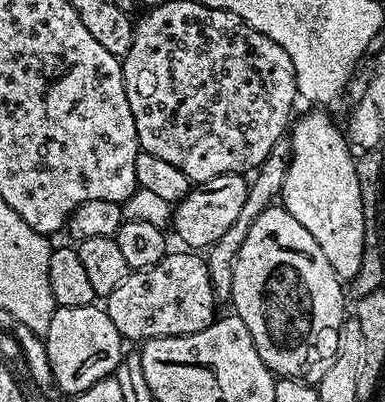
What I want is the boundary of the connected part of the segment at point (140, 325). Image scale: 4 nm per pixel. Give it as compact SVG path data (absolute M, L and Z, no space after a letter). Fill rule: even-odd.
M194 251L182 252L186 253L167 252L160 263L147 269L133 270L128 279L124 279L124 283L104 299L108 319L116 323L116 331L120 331L127 342L192 335L196 331L204 331L204 327L216 320L216 296L207 258Z

